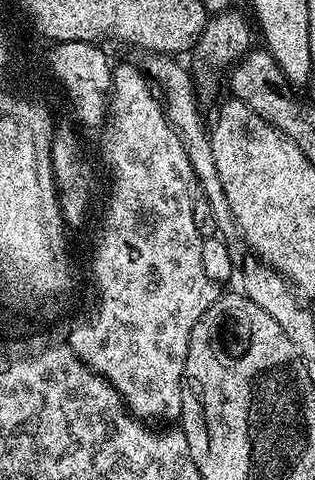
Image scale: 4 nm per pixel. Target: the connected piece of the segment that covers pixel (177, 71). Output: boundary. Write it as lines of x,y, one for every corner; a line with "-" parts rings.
155,53
147,56
148,60
142,63
143,70
158,84
159,94
162,96
164,111
168,114
168,120
172,127
182,137
186,153
190,157
190,165
195,182
200,182
199,190
210,201
210,209
216,214
216,222
219,230
232,231
234,224
232,221
232,210
226,201
226,193
222,189
222,177
218,177
218,165
214,165
214,149
212,148
212,137
209,128
204,127
204,121
200,117
198,96
196,94
192,77
187,66
184,67
173,56
157,55

